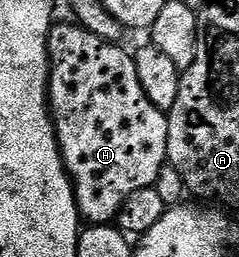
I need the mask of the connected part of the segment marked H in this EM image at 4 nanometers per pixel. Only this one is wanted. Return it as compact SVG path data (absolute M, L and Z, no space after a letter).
M77 22L70 24L55 23L50 30L50 36L46 40L50 51L50 115L54 118L54 132L58 135L58 145L62 150L62 161L66 164L66 172L70 181L74 184L74 197L78 203L79 217L87 225L110 224L117 221L118 212L124 206L128 194L136 194L136 190L154 187L156 178L162 168L167 167L166 151L168 150L168 116L160 111L144 94L144 86L140 86L140 74L136 74L136 62L133 55L120 48L117 43L104 42L96 34L92 34Z

